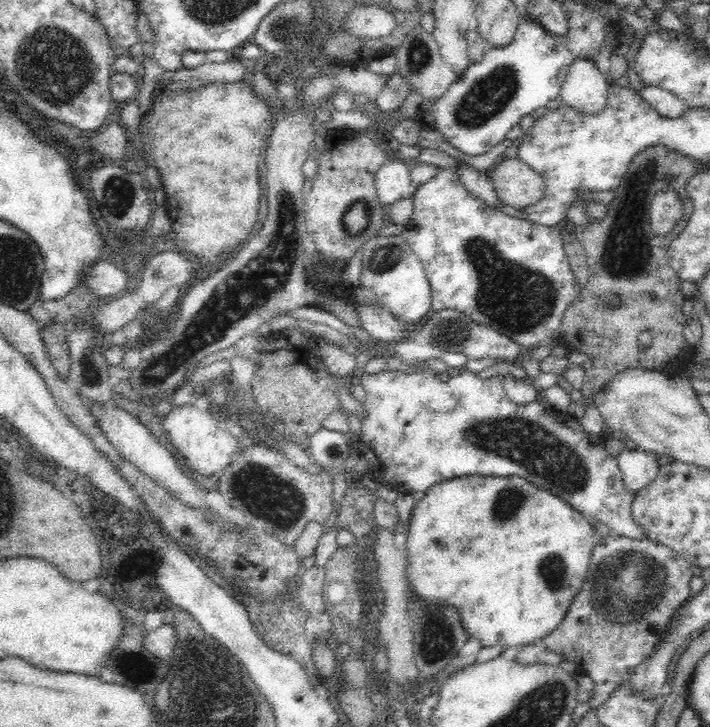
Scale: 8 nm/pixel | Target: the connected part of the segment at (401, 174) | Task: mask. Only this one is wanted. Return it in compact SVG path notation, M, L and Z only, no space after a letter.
M401 157L387 162L376 172L376 193L378 201L385 206L402 199L412 199L419 185L412 181L411 162Z

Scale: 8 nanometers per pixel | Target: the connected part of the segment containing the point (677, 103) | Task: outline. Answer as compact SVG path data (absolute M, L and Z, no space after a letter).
M642 85L637 90L638 96L651 106L662 118L676 118L680 116L688 106L675 94L654 85Z

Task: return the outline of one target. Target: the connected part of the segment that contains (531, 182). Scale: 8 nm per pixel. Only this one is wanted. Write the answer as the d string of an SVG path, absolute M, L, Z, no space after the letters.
M505 157L491 172L490 182L497 197L504 203L522 210L536 204L544 194L545 180L520 157Z

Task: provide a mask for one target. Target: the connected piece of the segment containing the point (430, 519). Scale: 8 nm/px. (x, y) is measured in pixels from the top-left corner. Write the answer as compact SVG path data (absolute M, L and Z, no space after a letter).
M512 475L511 477L468 476L445 480L441 483L435 484L432 488L427 490L423 498L415 502L414 508L409 516L408 528L407 539L403 543L407 549L406 578L407 583L409 584L409 592L411 592L411 596L414 596L415 600L419 600L421 604L427 604L427 606L430 606L430 604L432 606L434 606L434 604L437 604L438 606L451 606L458 613L462 626L467 632L468 638L479 640L481 648L496 648L496 646L499 646L502 650L516 648L526 644L534 644L534 642L538 642L538 640L542 641L542 638L548 636L548 634L552 634L552 632L560 626L560 622L564 620L564 616L566 616L568 608L570 608L570 605L572 604L572 600L574 600L574 597L578 594L578 591L587 579L590 560L592 558L594 548L597 546L597 544L594 543L595 538L591 524L577 510L574 510L567 502L564 502L562 498L558 498L555 494L541 489L539 486L528 482L526 479L518 475Z

